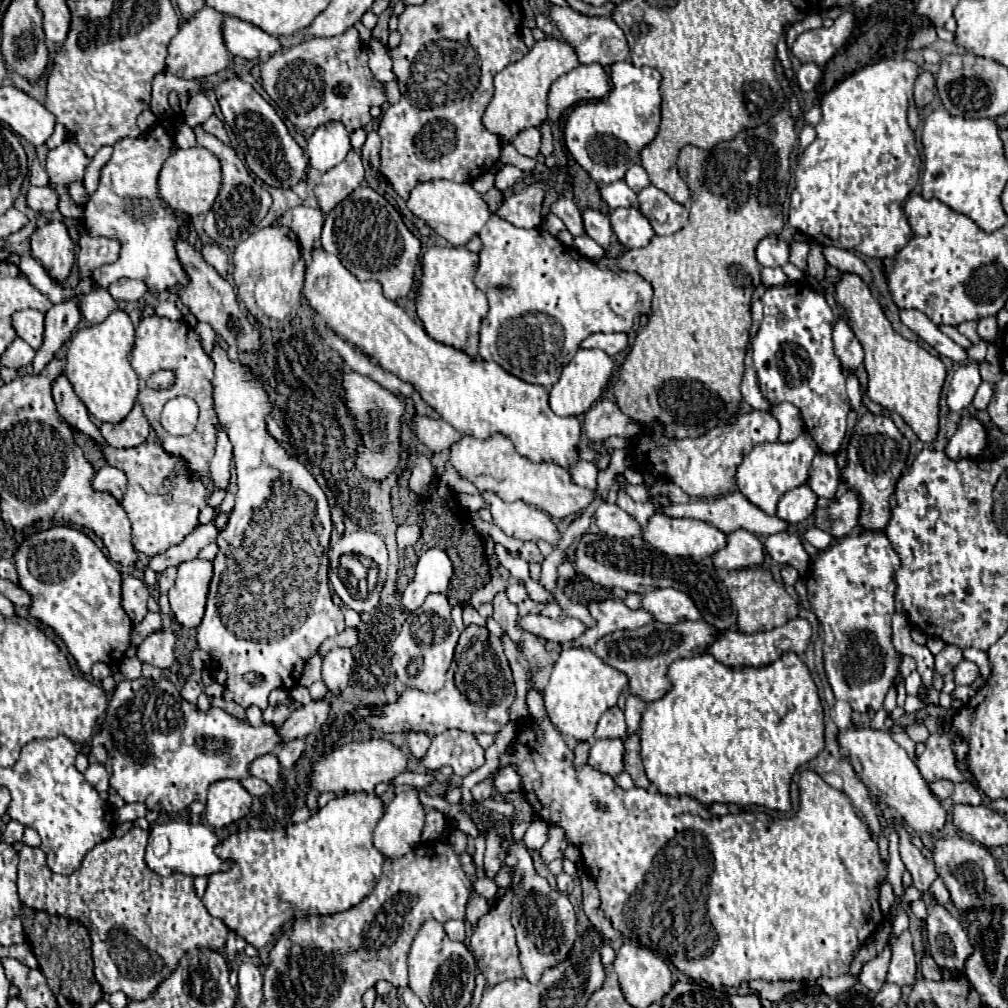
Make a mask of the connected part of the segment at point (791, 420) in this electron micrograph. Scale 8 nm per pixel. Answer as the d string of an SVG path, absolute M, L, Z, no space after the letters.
M782 402L772 406L770 414L780 422L780 442L792 442L794 438L798 438L804 432L804 422L802 422L802 414L796 406Z

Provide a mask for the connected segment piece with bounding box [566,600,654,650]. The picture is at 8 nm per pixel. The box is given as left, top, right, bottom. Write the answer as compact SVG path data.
M588 600L586 608L590 610L592 618L594 618L594 626L586 628L586 632L582 636L578 636L576 640L568 642L566 646L574 646L574 648L590 648L606 634L616 632L616 630L634 630L640 628L648 622L652 622L654 618L644 612L644 610L630 610L624 602L620 600L602 600L602 602L594 602Z

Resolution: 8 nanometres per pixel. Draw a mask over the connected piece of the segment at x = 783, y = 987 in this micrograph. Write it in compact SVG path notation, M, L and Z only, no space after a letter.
M752 980L748 982L748 988L752 988L756 994L770 1002L780 1002L786 994L802 990L804 986L800 982L766 982L766 980Z

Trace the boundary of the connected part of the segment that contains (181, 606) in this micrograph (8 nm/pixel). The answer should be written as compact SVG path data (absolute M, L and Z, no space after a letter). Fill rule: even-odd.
M190 560L178 566L178 578L168 590L174 620L182 628L198 628L204 616L208 584L212 578L212 562Z

